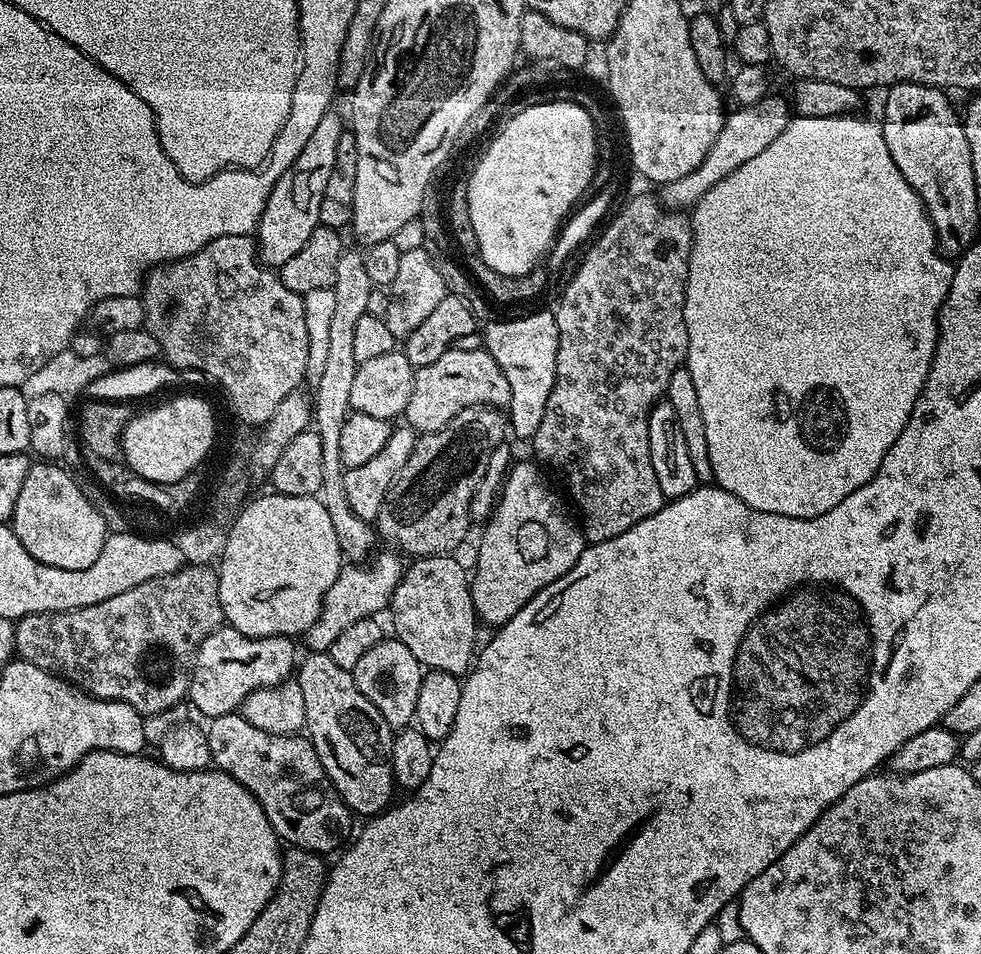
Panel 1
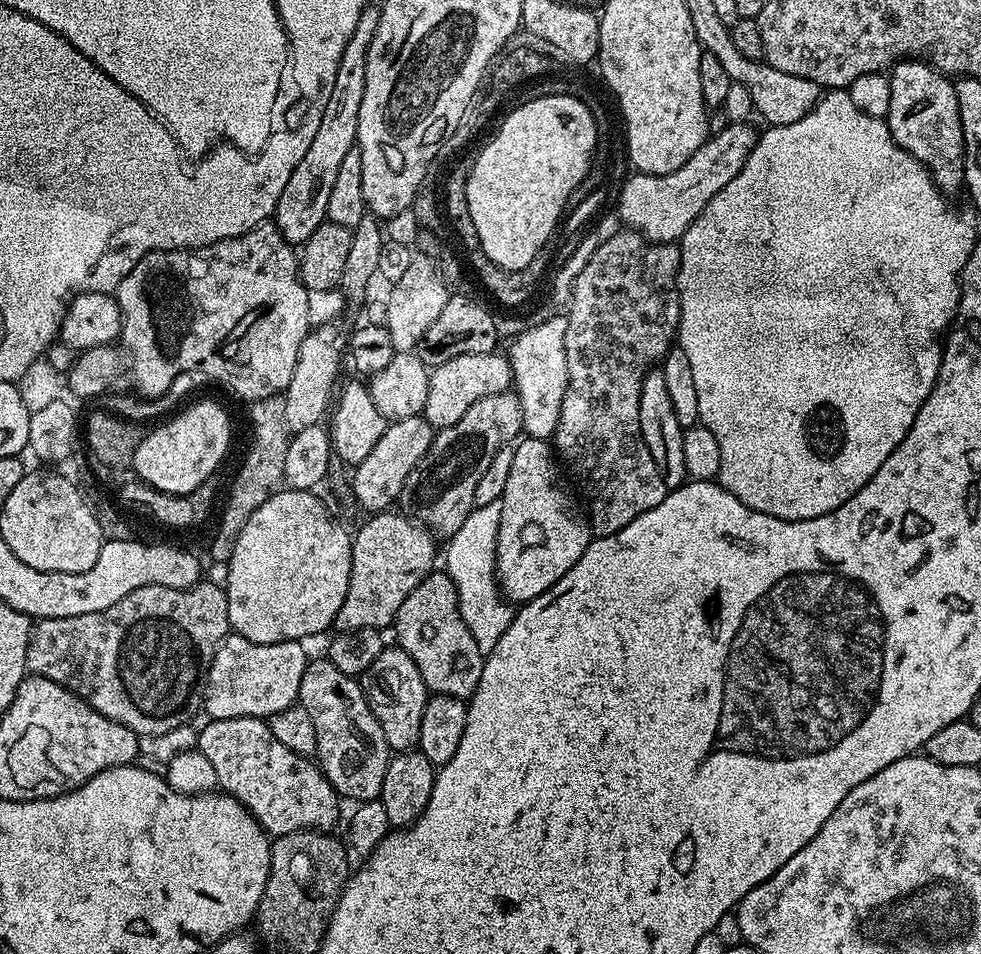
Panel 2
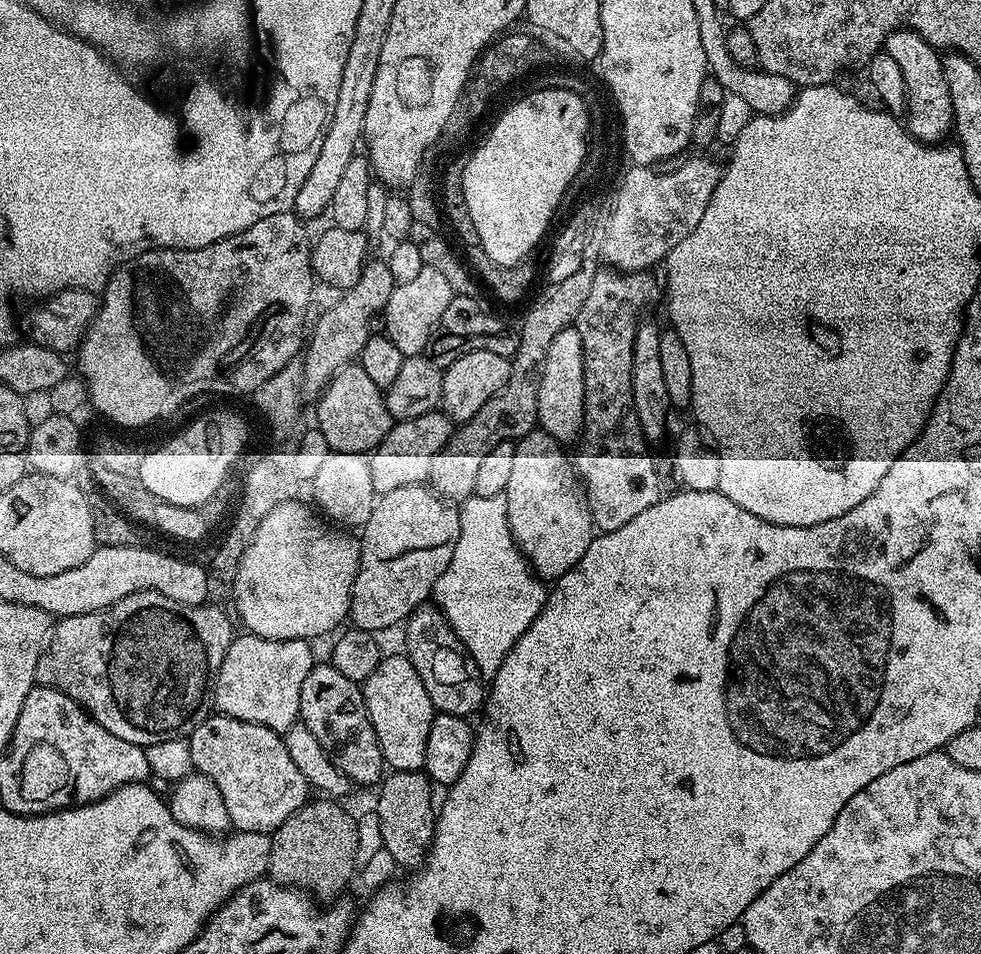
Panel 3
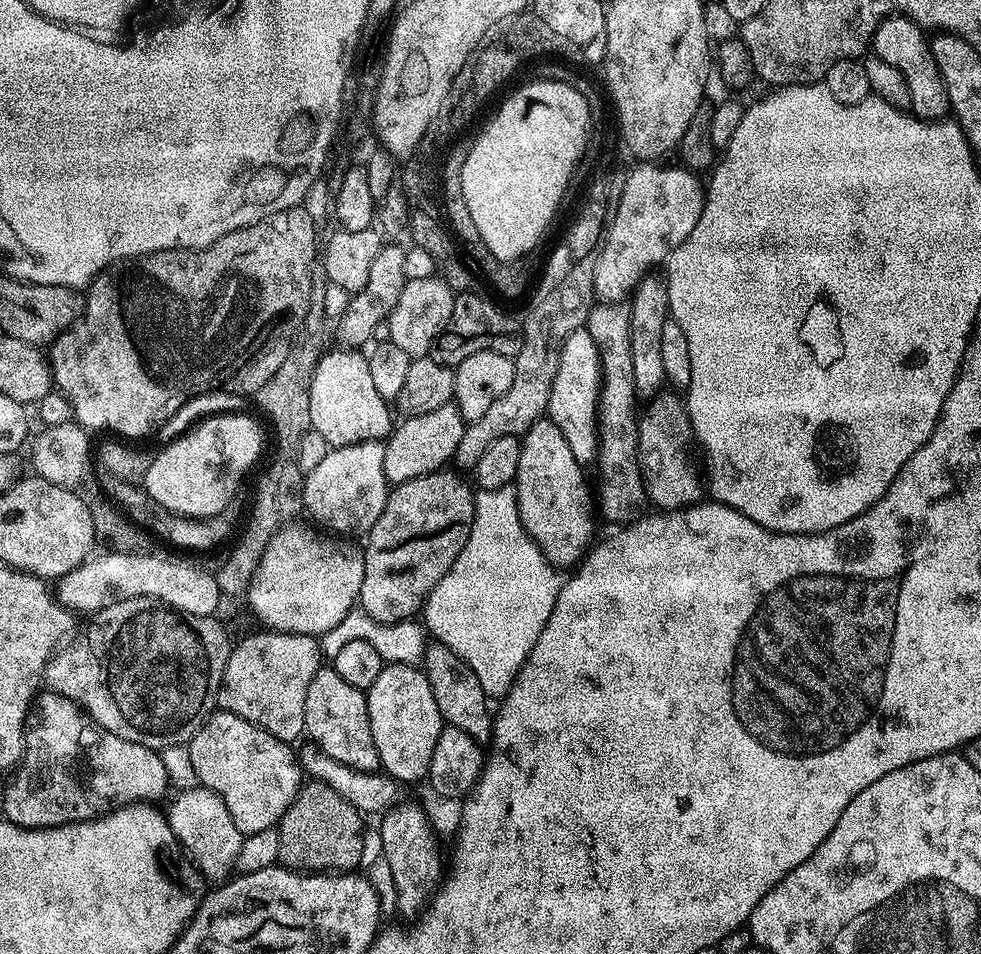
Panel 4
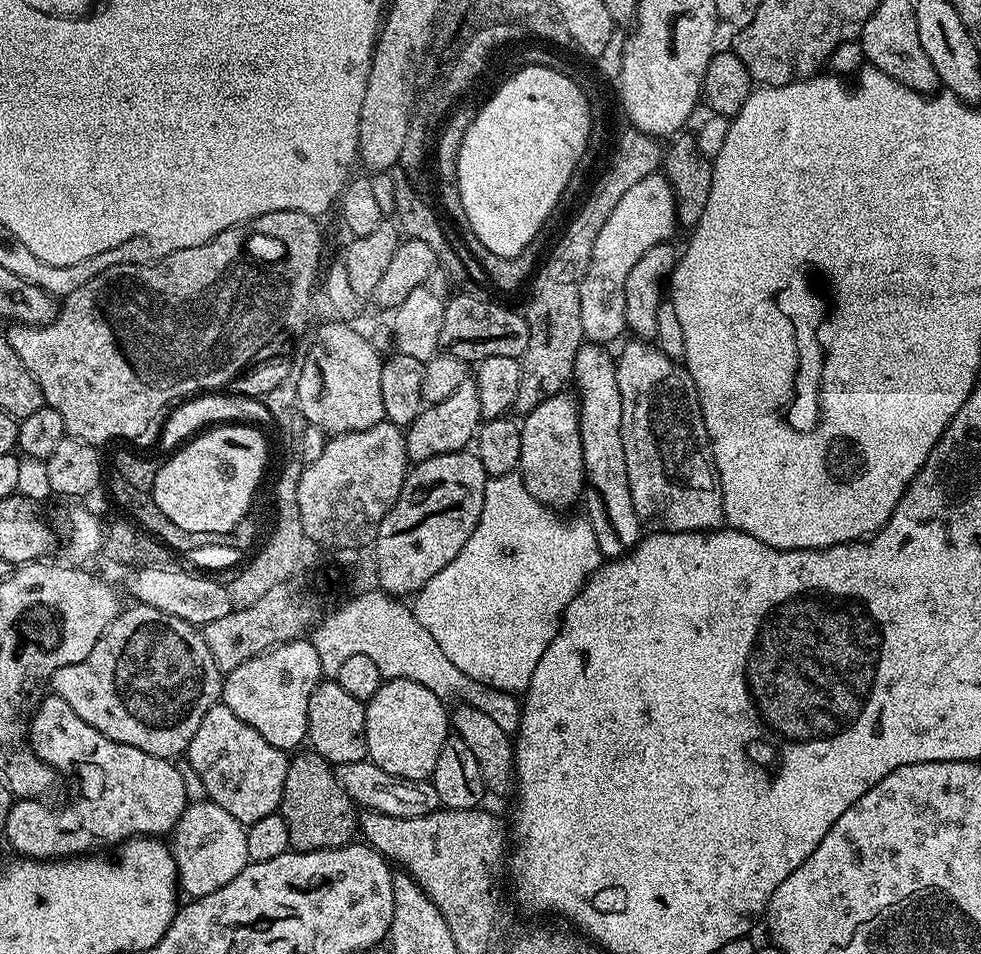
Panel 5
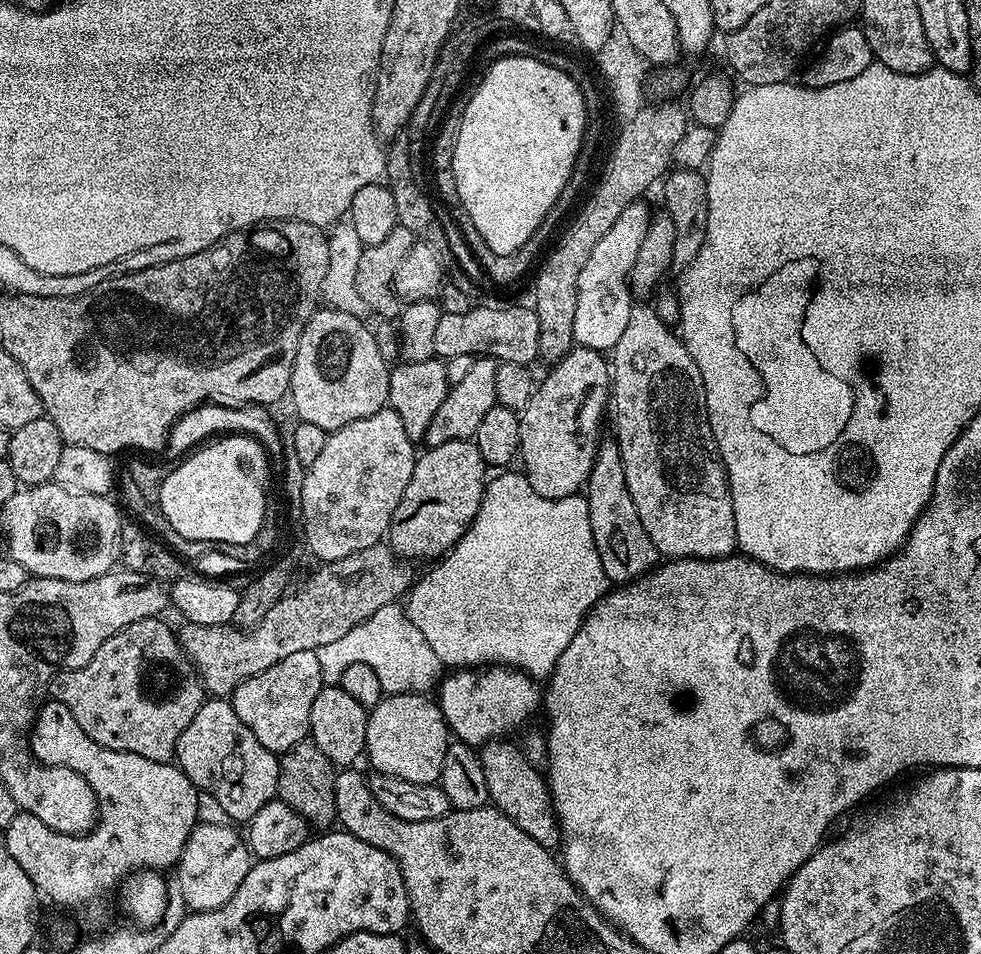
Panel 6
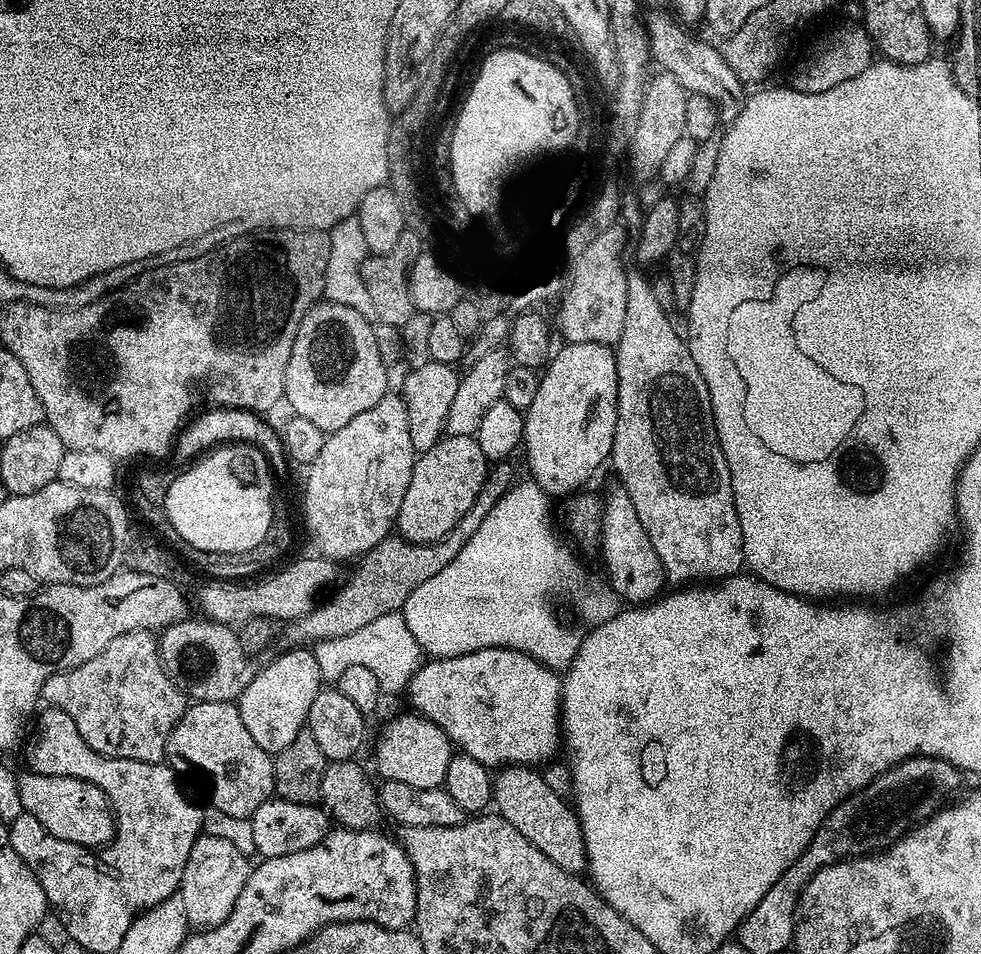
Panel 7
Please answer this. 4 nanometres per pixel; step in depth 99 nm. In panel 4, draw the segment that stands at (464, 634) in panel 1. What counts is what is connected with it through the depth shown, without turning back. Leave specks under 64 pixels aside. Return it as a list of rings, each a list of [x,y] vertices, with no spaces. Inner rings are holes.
[[[434,646],[427,649],[422,661],[428,674],[430,690],[434,690],[434,702],[438,702],[438,710],[442,714],[445,725],[466,730],[470,738],[474,738],[477,744],[484,746],[492,738],[493,709],[488,709],[490,697],[482,690],[482,682],[474,678],[474,670],[458,658],[450,649],[443,646]]]

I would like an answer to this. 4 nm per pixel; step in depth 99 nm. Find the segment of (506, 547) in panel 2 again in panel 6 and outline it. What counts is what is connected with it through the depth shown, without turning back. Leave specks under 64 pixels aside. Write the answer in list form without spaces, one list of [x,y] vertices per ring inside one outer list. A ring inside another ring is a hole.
[[[572,347],[565,356],[551,365],[548,377],[537,383],[528,405],[524,407],[520,417],[520,455],[519,463],[522,471],[542,494],[542,498],[566,498],[577,495],[587,485],[588,476],[596,461],[596,451],[602,443],[600,436],[600,423],[604,420],[604,411],[607,413],[610,408],[610,364],[601,353],[582,348]]]

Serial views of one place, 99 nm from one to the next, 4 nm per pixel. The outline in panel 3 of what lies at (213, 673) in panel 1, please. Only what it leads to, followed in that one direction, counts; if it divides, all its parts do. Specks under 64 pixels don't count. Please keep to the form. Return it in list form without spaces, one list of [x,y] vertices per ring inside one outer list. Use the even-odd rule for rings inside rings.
[[[251,634],[237,635],[222,658],[222,666],[212,685],[217,713],[254,722],[281,734],[300,720],[302,682],[310,674],[313,645],[307,640],[271,640]]]

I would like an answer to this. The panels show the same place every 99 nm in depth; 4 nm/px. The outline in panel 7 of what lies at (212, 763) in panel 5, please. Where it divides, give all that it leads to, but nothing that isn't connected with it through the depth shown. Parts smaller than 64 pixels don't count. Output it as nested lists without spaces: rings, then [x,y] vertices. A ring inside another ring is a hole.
[[[196,702],[191,706],[185,707],[184,716],[176,723],[174,730],[168,739],[168,754],[166,763],[169,768],[176,771],[181,777],[193,780],[196,784],[201,784],[208,791],[211,807],[222,810],[226,814],[234,814],[234,818],[249,819],[254,810],[258,810],[258,806],[262,806],[262,802],[273,799],[276,787],[274,786],[274,766],[272,765],[273,757],[266,750],[262,750],[262,746],[258,746],[258,742],[254,742],[253,736],[246,730],[246,725],[242,722],[242,714],[239,707],[232,702]]]

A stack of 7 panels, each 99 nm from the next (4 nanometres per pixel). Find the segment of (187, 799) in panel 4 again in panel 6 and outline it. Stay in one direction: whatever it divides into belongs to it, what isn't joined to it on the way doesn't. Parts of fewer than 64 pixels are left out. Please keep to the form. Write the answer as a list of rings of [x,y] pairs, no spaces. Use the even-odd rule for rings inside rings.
[[[197,823],[192,829],[192,833],[188,835],[186,846],[180,855],[180,863],[175,865],[174,876],[175,883],[179,884],[182,890],[182,898],[184,899],[185,909],[194,912],[209,912],[218,906],[222,906],[226,902],[230,902],[230,898],[234,898],[234,890],[238,890],[238,886],[242,886],[242,878],[246,878],[249,868],[252,867],[254,860],[250,855],[249,845],[235,832],[231,823],[222,826],[214,826],[213,824]]]

